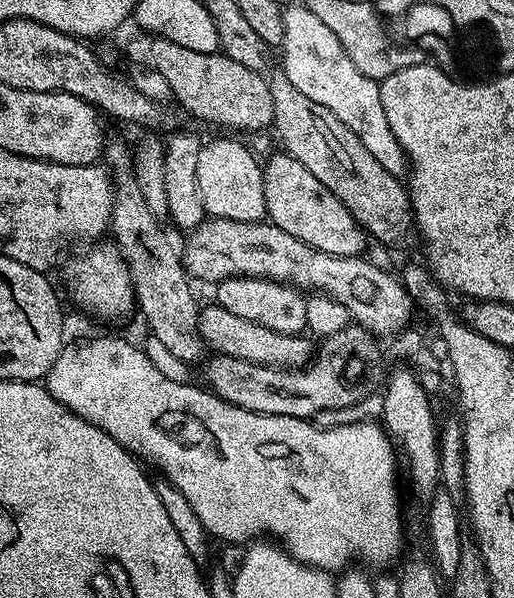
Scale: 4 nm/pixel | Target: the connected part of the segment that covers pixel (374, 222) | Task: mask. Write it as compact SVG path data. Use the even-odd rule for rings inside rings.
M280 69L272 71L268 75L274 102L272 131L282 142L281 150L296 157L296 161L300 161L320 185L333 193L371 240L379 239L386 247L417 248L420 236L414 225L414 210L410 208L410 192L403 180L388 173L388 169L364 149L360 137L336 117L336 113L328 113L324 105L316 105L316 101L304 97L304 93L300 93Z

